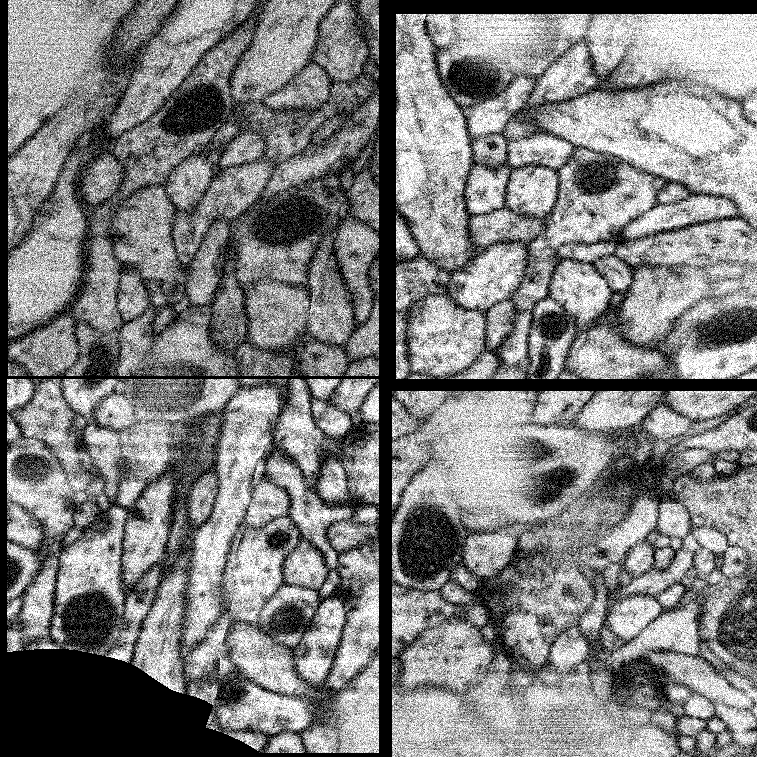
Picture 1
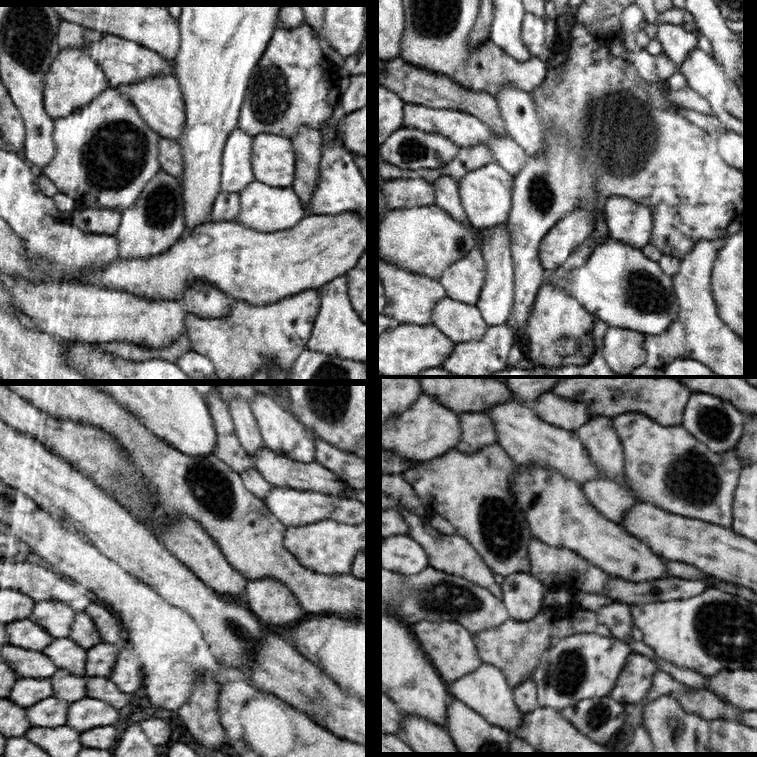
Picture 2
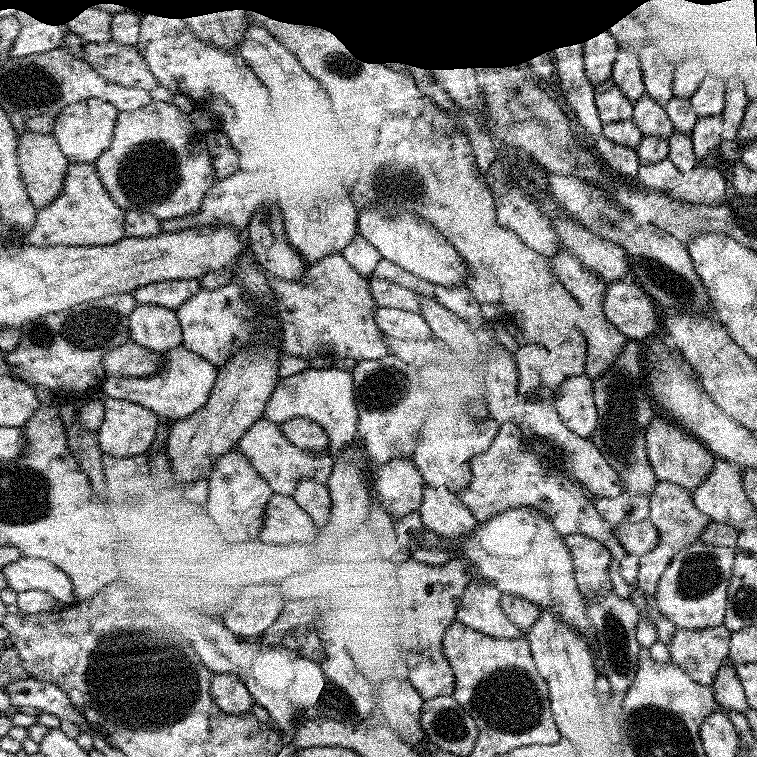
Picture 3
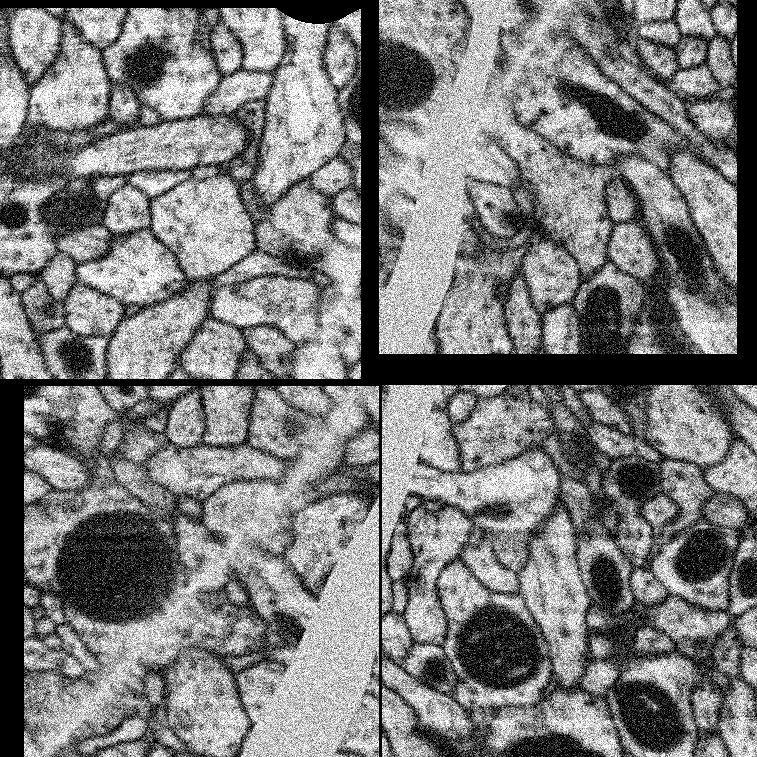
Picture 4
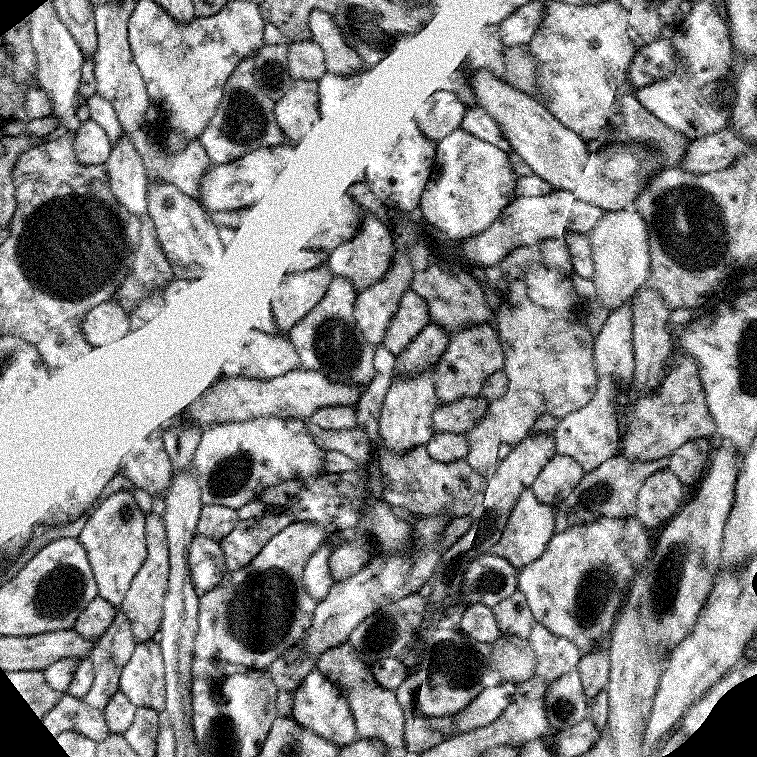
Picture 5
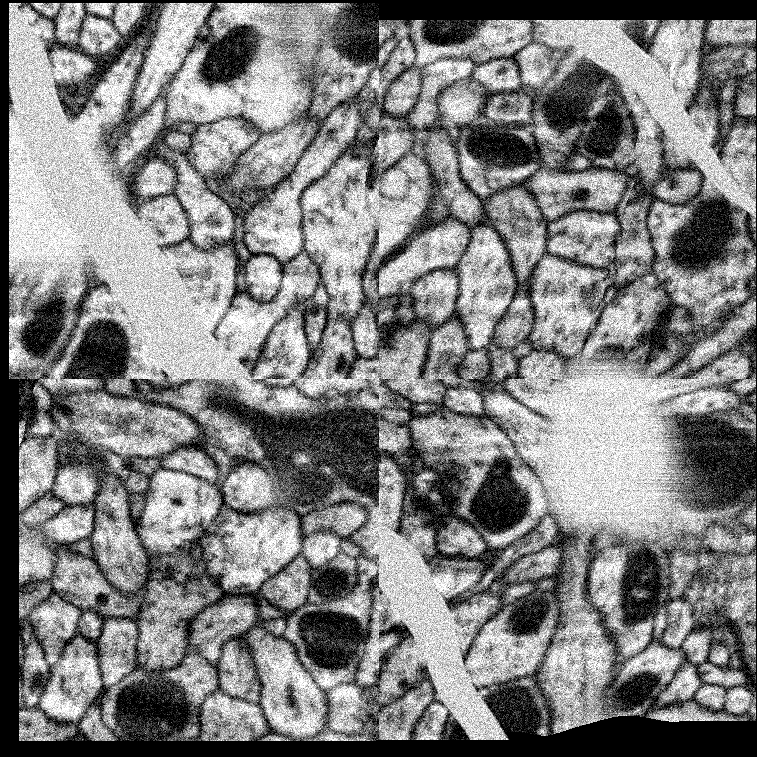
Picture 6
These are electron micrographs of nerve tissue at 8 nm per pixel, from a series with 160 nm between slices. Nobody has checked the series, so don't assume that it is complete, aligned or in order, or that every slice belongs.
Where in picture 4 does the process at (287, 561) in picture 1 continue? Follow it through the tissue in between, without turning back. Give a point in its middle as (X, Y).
(435, 533)

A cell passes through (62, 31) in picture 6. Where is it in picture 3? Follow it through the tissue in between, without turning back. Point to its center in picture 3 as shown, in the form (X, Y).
(681, 152)

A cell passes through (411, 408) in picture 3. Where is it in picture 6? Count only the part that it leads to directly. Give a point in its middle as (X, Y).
(53, 622)

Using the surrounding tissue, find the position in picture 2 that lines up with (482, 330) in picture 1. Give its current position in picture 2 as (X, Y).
(411, 216)

